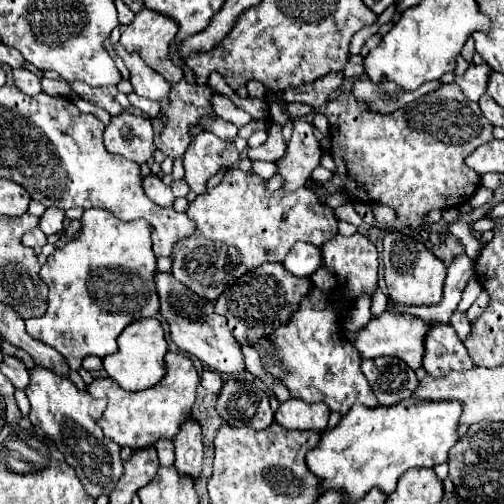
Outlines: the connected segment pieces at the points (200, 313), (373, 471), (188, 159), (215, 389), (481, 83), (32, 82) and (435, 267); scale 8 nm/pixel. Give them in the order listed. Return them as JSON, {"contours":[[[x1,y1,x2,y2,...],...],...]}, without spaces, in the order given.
{"contours":[[[156,270,154,282,160,298,160,314,166,318,170,326,170,338,178,346,178,350,196,356,206,366,228,376,238,376,242,370,246,370,240,344,234,340,232,332,228,330,224,316,214,314,214,304,210,300,196,296,192,290,184,288,184,284,180,284,168,272]],[[412,398,402,400,394,406,376,406,364,408,362,404,354,404,346,416,320,436,320,442,306,454,308,470,320,480,320,490,340,490,346,502,354,502,364,498,372,488,380,488,384,494,394,492,398,478,410,468,432,468,434,464,448,460,448,450,458,442,458,418,460,404,450,402,420,402,416,404]],[[200,132,184,152,186,184,196,194,206,190,206,182,224,166,234,166,240,154,232,142,224,142,210,132]],[[206,368,206,372,202,372,202,384,204,384,204,388,208,388,208,392,218,394,222,388,222,378,218,372]],[[482,64,482,66,470,66,464,74,458,74,454,82,462,88,462,92,464,92,464,96,468,100,476,102,486,92,488,72,492,72,492,68,488,68,486,64]],[[14,68,14,84,24,92,24,94,40,94,40,80,36,74,28,72,26,68]],[[392,230,384,236,382,262,386,288,394,302,406,306,434,306,442,300,442,286,446,280,448,266,440,258,436,258,422,242]]]}

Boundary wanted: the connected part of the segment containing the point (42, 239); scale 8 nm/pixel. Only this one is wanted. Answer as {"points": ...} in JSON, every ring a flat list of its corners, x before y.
{"points":[[34,228,30,232,26,232,22,236,22,244,24,246,30,246,30,248,36,248,36,246,44,246,48,240,46,240,46,234,40,230,40,228]]}

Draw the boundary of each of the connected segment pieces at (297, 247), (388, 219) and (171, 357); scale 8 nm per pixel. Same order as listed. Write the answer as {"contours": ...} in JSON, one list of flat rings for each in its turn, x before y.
{"contours":[[[296,242,282,264,294,276,310,276,322,268,322,252,318,246,312,246,308,242]],[[372,204,372,212,376,222,380,226,386,226,386,228,392,228,394,222,396,222,396,212,390,210,389,206,382,204]],[[168,352,166,358,166,376,160,384,140,390,140,392,126,392,122,390,112,378,94,378,88,386,88,392,94,398,106,398,106,410,102,418,98,418,98,426,104,430,104,436,118,446,142,448,154,444,158,438,174,438,180,424,188,418,190,408,196,398,196,384,198,384,198,370,194,368,192,360,182,352]]]}

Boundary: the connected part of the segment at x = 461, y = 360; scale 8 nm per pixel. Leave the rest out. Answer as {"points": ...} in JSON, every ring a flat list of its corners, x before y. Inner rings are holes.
{"points":[[428,322,424,336,424,368,432,376,444,376,452,370,470,370,472,358,468,356,462,340,452,324]]}

